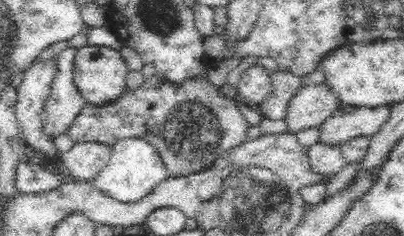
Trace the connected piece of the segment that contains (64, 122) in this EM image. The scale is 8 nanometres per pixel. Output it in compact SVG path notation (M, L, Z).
M68 46L58 54L58 71L52 82L51 95L40 113L40 118L42 118L40 130L50 140L62 133L67 133L71 123L85 104L85 100L79 95L72 81L74 53L76 53L76 48Z

